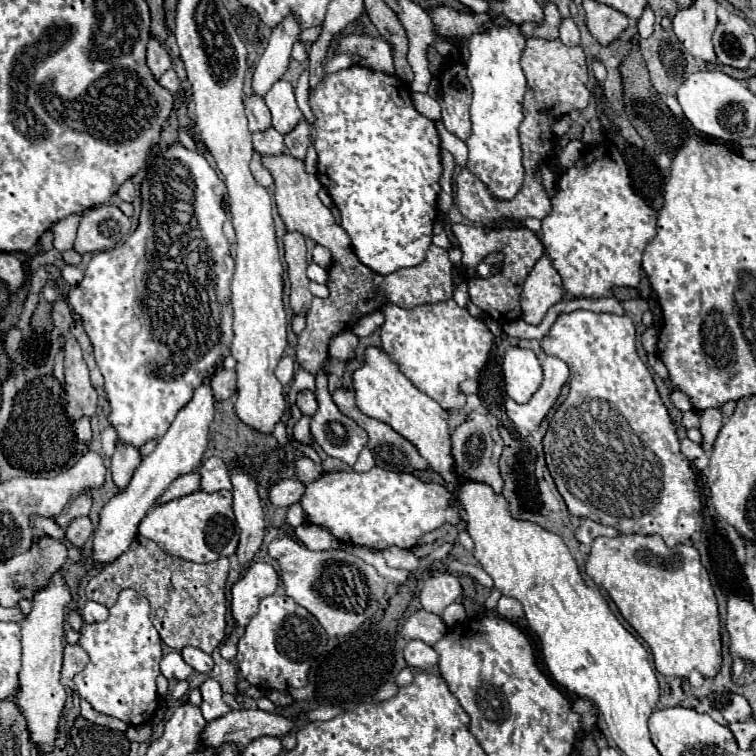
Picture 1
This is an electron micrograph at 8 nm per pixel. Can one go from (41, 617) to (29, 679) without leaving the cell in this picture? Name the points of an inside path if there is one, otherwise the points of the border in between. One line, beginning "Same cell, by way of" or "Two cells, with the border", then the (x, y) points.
Same cell, by way of (37, 648)

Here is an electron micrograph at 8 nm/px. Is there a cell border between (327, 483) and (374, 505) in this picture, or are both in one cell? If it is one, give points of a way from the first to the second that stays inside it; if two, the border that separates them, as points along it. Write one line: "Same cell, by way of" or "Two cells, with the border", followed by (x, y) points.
Same cell, by way of (344, 496)

